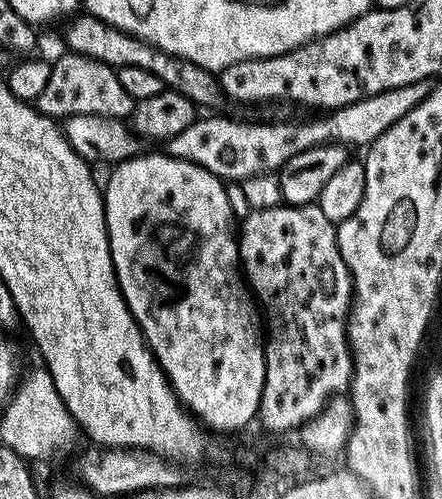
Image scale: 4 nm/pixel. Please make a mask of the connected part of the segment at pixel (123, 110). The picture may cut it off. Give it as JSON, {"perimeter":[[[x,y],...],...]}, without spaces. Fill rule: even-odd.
{"perimeter":[[[65,51],[58,61],[51,64],[51,79],[39,94],[35,108],[45,117],[64,119],[71,115],[107,115],[128,118],[135,102],[119,83],[117,70],[107,63],[85,57],[81,53]]]}

